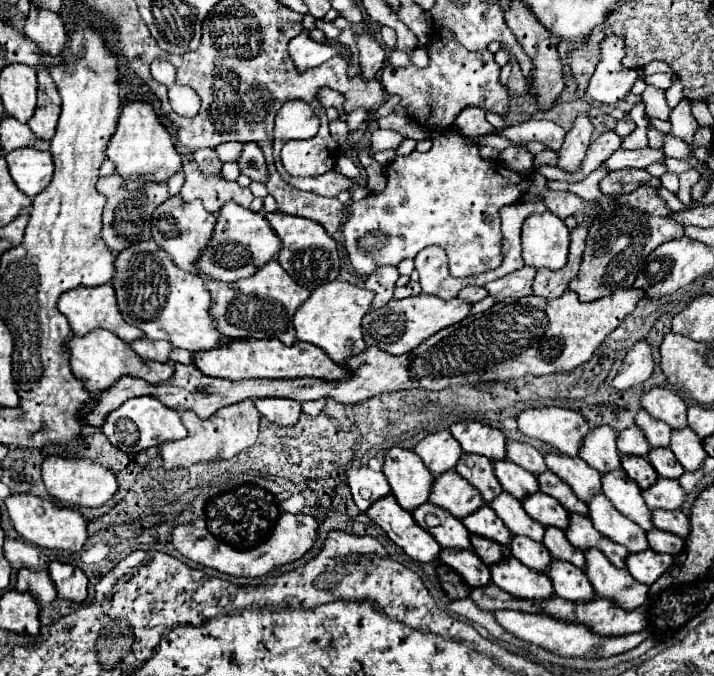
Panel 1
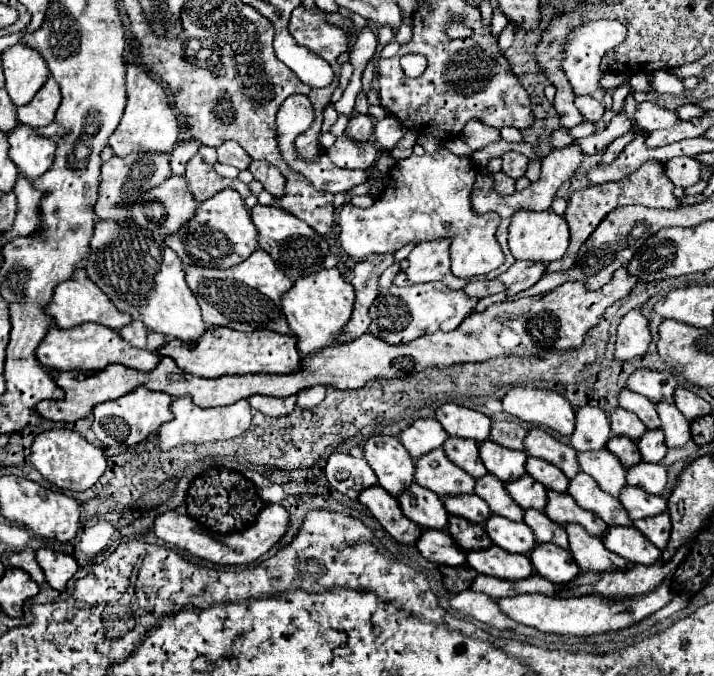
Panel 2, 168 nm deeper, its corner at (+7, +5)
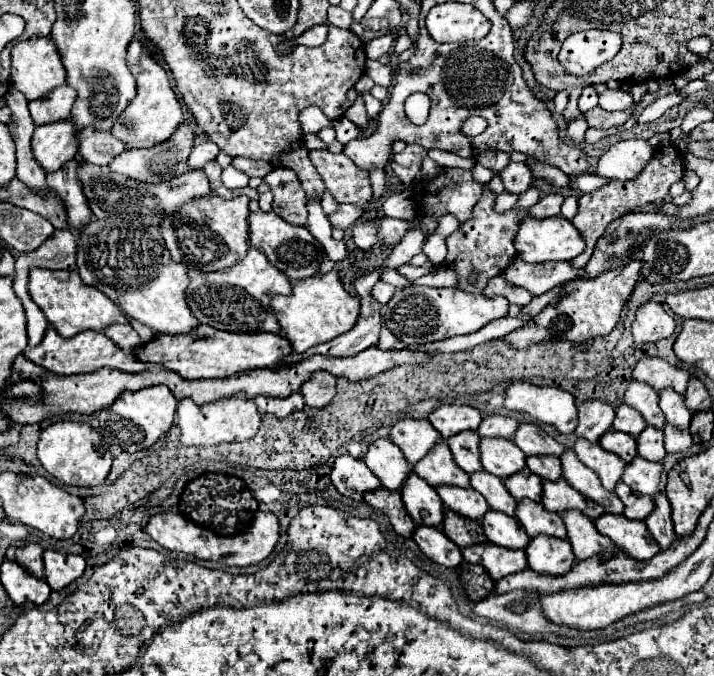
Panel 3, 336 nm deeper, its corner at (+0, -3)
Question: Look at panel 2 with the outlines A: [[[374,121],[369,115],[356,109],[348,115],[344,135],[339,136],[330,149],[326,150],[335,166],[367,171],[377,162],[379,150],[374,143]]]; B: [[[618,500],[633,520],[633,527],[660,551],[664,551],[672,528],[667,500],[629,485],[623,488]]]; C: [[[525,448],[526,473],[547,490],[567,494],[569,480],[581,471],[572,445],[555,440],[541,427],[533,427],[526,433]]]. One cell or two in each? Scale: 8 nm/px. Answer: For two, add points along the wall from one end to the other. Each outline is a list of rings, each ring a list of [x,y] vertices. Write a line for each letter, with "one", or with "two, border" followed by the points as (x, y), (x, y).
A: two, border (344, 135), (358, 142), (373, 142)
B: two, border (667, 513), (662, 512), (633, 521)
C: two, border (527, 455), (549, 461), (568, 480)

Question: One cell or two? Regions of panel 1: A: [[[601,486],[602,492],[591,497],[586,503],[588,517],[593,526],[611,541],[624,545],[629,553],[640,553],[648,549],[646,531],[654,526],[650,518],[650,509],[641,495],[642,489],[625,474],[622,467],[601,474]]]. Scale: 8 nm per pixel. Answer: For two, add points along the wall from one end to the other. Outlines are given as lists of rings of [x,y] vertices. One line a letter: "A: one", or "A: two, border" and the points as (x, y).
A: two, border (601, 492), (623, 513), (645, 532)

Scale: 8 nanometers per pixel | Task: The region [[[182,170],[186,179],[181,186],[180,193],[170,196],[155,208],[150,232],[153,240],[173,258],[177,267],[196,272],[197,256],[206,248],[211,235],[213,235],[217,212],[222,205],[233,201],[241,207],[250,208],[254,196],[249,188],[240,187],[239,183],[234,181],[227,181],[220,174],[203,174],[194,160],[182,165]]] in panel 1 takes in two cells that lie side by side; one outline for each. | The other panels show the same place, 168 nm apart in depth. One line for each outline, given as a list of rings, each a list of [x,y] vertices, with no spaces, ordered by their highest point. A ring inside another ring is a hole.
[[[194,160],[182,165],[182,170],[186,178],[178,194],[182,201],[200,200],[205,210],[213,215],[217,216],[219,209],[228,201],[250,208],[254,200],[249,188],[240,187],[239,183],[234,181],[227,181],[220,174],[203,174]]]
[[[174,195],[155,208],[150,232],[153,240],[173,258],[173,262],[177,267],[186,271],[196,272],[197,256],[201,254],[201,251],[209,243],[215,223],[216,215],[206,211],[202,201],[183,202],[180,195]]]

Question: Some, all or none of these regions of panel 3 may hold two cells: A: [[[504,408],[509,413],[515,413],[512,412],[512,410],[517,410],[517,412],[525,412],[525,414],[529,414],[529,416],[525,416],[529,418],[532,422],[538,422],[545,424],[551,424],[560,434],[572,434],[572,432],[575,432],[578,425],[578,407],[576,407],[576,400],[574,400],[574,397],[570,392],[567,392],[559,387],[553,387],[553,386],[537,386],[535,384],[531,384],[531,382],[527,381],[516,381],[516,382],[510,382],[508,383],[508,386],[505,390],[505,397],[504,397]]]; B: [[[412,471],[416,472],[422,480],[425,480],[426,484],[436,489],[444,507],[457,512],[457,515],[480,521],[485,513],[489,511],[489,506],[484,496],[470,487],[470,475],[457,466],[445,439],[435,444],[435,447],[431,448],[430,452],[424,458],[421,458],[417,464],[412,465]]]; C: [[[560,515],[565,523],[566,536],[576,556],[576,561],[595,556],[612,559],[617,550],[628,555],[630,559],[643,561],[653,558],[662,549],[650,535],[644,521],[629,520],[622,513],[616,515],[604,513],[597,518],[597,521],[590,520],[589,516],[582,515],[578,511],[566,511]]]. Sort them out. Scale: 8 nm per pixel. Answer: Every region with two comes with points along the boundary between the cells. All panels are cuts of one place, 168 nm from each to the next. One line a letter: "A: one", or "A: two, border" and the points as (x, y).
A: one
B: two, border (469, 487), (444, 484), (435, 488)
C: two, border (595, 521), (596, 529), (606, 535), (617, 549)

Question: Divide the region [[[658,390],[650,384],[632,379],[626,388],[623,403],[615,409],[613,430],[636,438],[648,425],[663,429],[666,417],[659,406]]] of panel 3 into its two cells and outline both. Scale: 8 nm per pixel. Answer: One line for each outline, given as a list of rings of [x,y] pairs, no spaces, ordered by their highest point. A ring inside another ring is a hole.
[[[637,379],[629,382],[623,398],[624,404],[640,412],[646,424],[663,429],[666,417],[661,411],[659,401],[658,390],[654,390],[650,384],[641,383]]]
[[[622,403],[615,409],[615,419],[613,420],[613,430],[625,432],[636,438],[648,424],[645,423],[643,416],[635,408]]]

